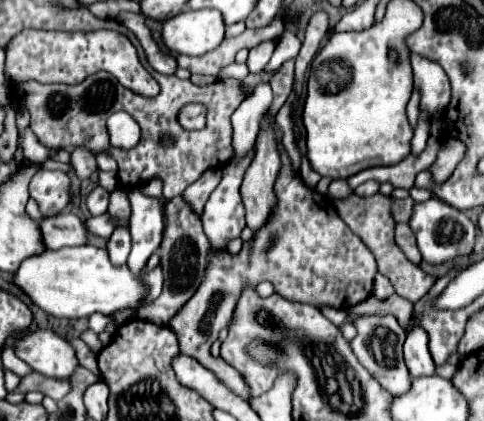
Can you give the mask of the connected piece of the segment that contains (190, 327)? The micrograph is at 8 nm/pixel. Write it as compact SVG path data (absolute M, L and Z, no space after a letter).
M278 139L280 153L280 177L274 183L274 195L278 197L278 207L270 213L270 221L254 233L254 239L244 243L238 255L212 253L206 267L206 275L192 295L192 299L168 321L168 327L176 333L180 351L198 359L206 369L230 387L236 395L246 399L246 383L242 375L222 358L210 355L210 345L218 339L222 327L230 323L234 305L242 295L242 289L256 287L260 281L270 281L274 291L298 303L308 303L314 307L344 309L372 295L374 273L378 273L376 259L370 249L356 237L344 221L338 217L332 201L320 195L316 189L304 185L300 173L292 169L292 161Z

